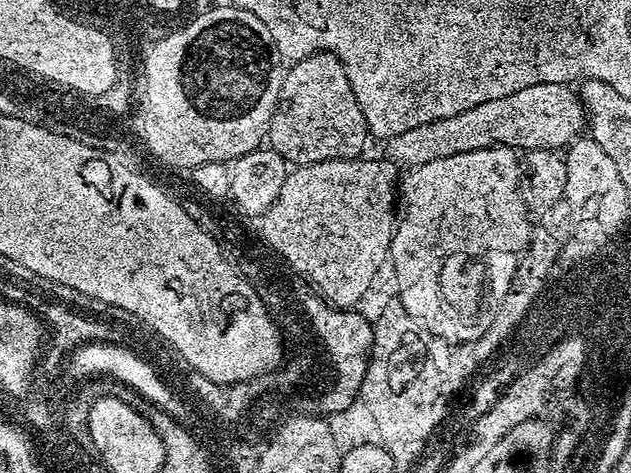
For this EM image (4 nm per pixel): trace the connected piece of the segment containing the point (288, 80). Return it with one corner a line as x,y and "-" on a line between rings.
312,54
284,71
267,142
285,162
298,167
336,158
359,158
366,153
365,141
370,138
345,65
334,54

